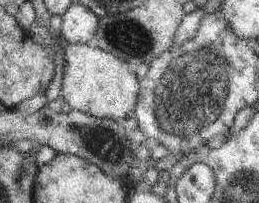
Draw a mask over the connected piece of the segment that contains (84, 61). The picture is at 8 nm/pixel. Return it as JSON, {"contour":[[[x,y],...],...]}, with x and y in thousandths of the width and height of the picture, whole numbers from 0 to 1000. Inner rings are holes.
{"contour":[[[236,202],[243,241],[243,384],[228,463],[282,547],[440,596],[475,591],[521,522],[533,389],[514,330],[413,251],[340,217]]]}

